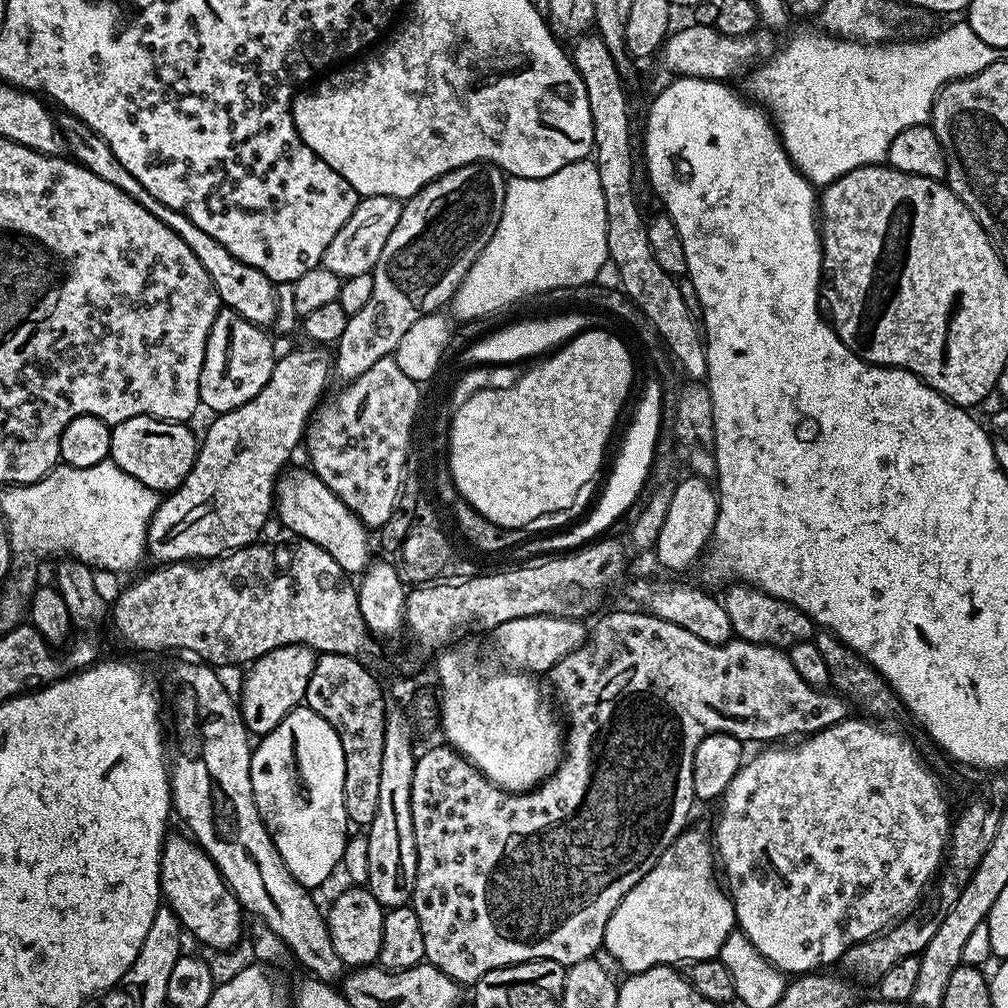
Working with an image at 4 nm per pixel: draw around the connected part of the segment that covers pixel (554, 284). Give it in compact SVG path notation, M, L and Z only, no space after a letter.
M595 159L575 160L570 162L570 166L562 166L562 170L541 180L517 176L508 180L502 218L490 242L456 288L456 294L450 301L451 315L457 321L480 320L539 292L552 292L555 288L573 290L580 284L593 283L604 264L608 263L606 200Z

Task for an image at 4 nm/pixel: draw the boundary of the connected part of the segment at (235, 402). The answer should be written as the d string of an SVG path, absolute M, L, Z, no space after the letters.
M221 307L220 313L214 318L214 326L210 326L210 338L206 342L206 354L202 362L202 374L200 375L200 402L212 414L229 412L254 398L266 382L270 382L270 374L274 370L278 359L278 352L272 349L272 340L263 327L252 324L242 317L240 313L228 307Z

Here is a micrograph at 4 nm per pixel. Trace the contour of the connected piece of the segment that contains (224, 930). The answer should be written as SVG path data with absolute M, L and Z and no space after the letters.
M165 835L160 855L160 891L167 907L180 919L181 929L187 935L189 932L198 943L208 948L234 947L240 940L240 931L246 928L236 895L230 891L207 852L195 840L187 835L172 835Z

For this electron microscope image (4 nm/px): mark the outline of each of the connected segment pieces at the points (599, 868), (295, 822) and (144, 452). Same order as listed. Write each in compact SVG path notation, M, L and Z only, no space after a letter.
M643 610L628 611L632 612L606 613L593 628L591 625L584 644L578 650L568 654L566 658L562 658L562 662L558 662L546 673L546 680L549 680L556 687L556 696L560 699L560 704L564 707L565 714L568 715L569 721L567 720L567 723L570 727L566 732L566 755L564 759L556 767L555 772L535 790L518 793L504 791L498 785L490 783L465 756L461 756L451 746L432 748L429 752L421 751L417 755L416 765L414 766L414 782L410 790L410 814L414 822L414 842L416 843L416 888L412 892L410 906L418 914L418 922L422 922L422 938L426 942L426 950L424 951L425 961L433 964L438 970L442 970L442 974L446 974L451 980L456 981L461 986L467 986L467 984L468 986L475 985L476 981L481 980L490 970L509 968L511 964L525 964L531 960L553 960L554 962L567 966L577 964L583 960L593 959L597 955L596 951L598 953L601 951L604 935L606 934L606 922L610 922L610 914L614 914L614 910L618 910L618 902L622 902L622 898L626 898L626 894L630 894L630 890L634 886L638 886L638 882L642 882L642 878L654 866L654 862L658 862L658 858L662 858L662 850L669 848L672 845L672 840L678 838L680 833L689 827L690 820L688 820L688 815L692 812L692 804L694 805L694 797L692 794L692 763L694 762L694 750L702 738L706 738L715 732L725 732L731 736L737 736L739 740L745 742L751 742L751 740L780 742L783 741L780 740L783 736L792 736L795 732L804 732L800 734L821 732L838 722L849 719L850 705L848 701L835 691L810 686L810 682L806 682L806 678L802 678L802 674L798 674L798 670L794 670L794 662L790 662L790 658L785 649L771 648L768 644L755 644L754 642L746 642L739 638L730 639L724 644L702 642L702 638L698 638L698 634L690 634L690 630L686 630L674 622L666 622L662 618L652 615L651 612L645 612Z
M307 706L294 708L290 714L286 714L286 718L282 718L282 722L278 722L278 726L274 726L274 730L270 730L266 735L259 737L258 743L253 747L252 761L250 762L250 782L254 790L254 802L258 806L258 814L270 834L282 862L286 862L290 874L303 888L316 890L319 884L326 883L344 856L344 847L348 844L348 831L350 831L346 806L342 798L342 782L345 774L346 766L342 754L342 742L338 742L338 734L334 730L334 726L330 726L330 722L326 722L326 718L322 718L314 709Z
M153 416L126 418L126 422L111 425L110 459L122 471L130 474L130 478L138 478L138 482L142 482L142 486L153 488L158 494L175 492L180 483L190 474L190 470L196 461L198 436L195 436L188 427L189 425L184 422L159 420Z

